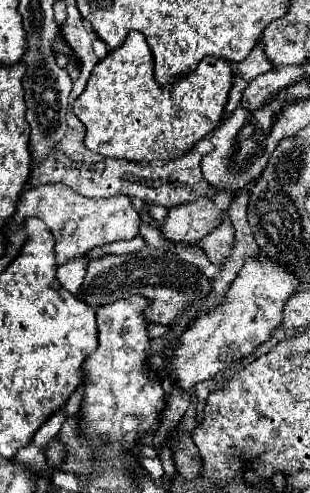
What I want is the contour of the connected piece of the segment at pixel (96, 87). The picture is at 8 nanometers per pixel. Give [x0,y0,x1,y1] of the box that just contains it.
[73,31,233,161]

